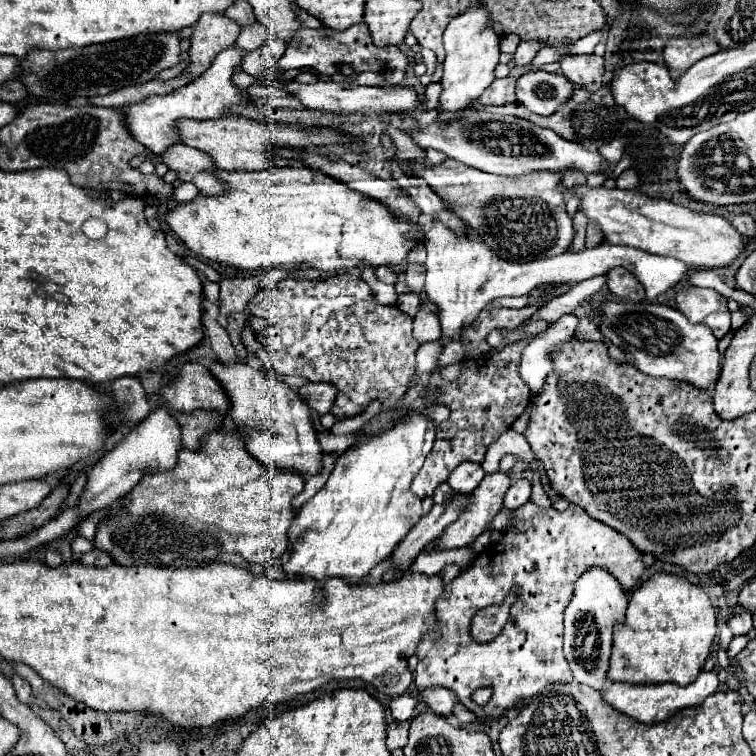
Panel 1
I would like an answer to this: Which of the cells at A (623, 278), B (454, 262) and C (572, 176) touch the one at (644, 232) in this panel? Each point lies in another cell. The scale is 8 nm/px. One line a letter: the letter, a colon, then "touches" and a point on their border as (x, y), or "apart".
A: apart
B: touches (651, 253)
C: touches (576, 186)

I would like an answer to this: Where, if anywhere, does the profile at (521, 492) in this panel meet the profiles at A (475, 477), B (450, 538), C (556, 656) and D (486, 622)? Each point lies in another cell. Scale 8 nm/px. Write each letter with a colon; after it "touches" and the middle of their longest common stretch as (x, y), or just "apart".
A: apart
B: touches (503, 498)
C: touches (521, 505)
D: apart

